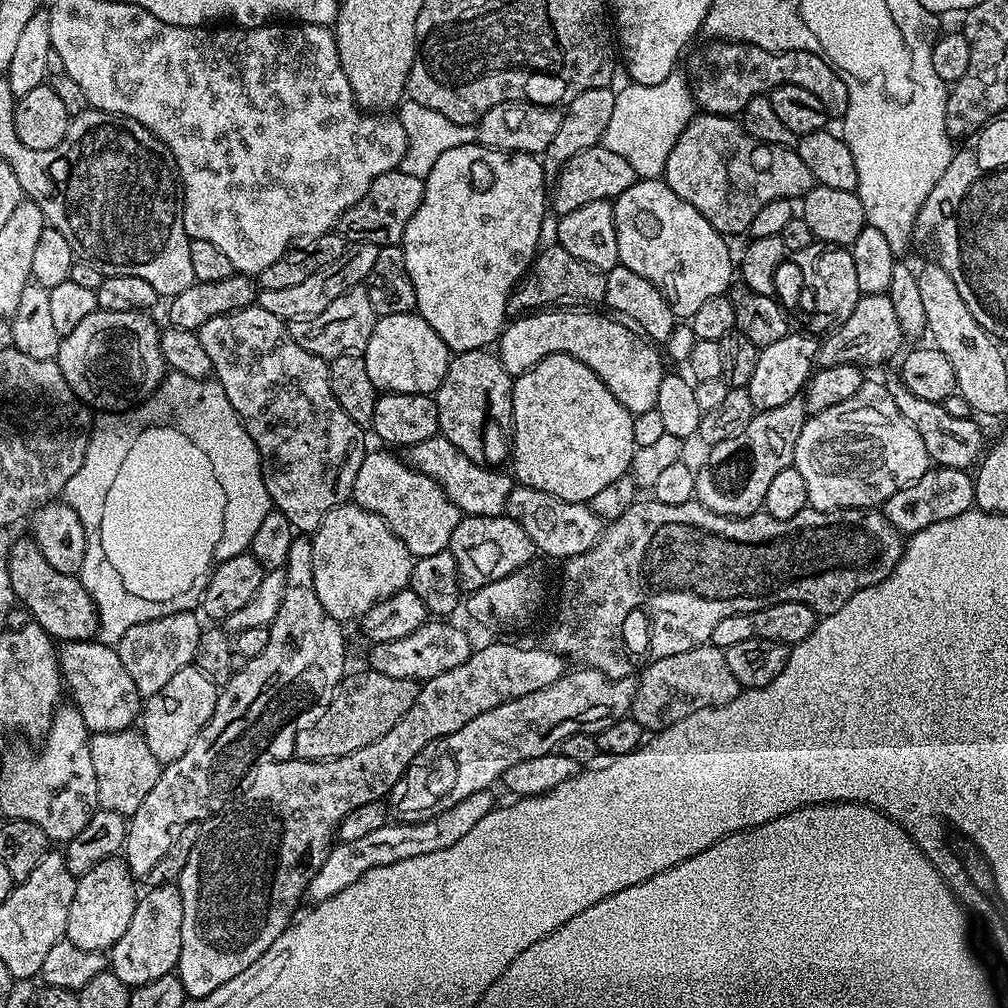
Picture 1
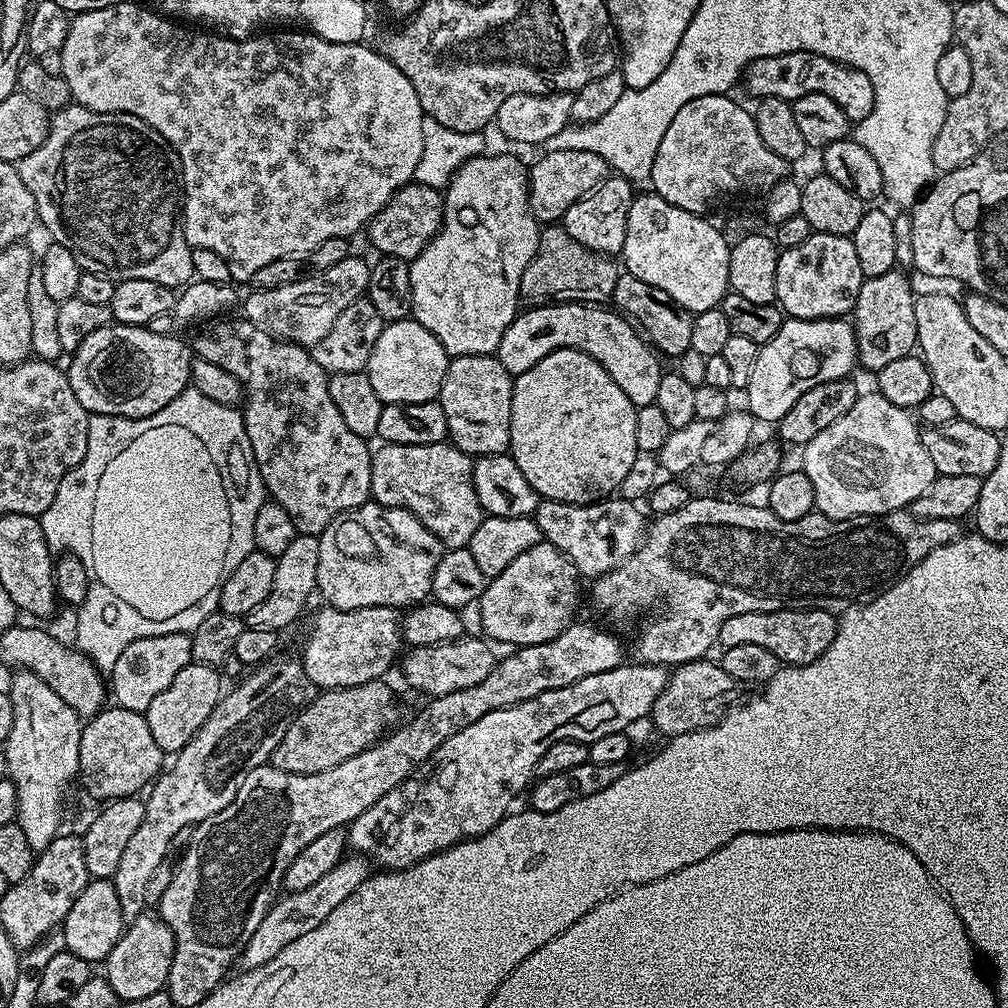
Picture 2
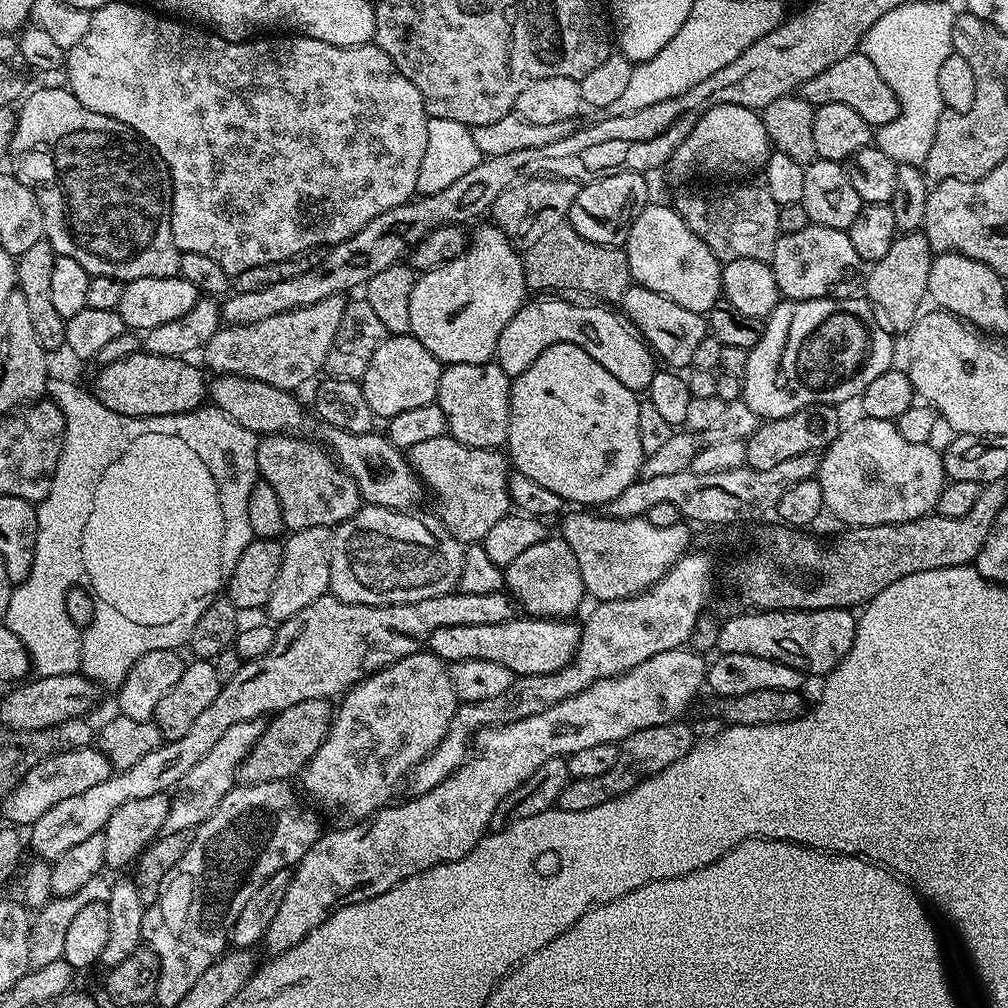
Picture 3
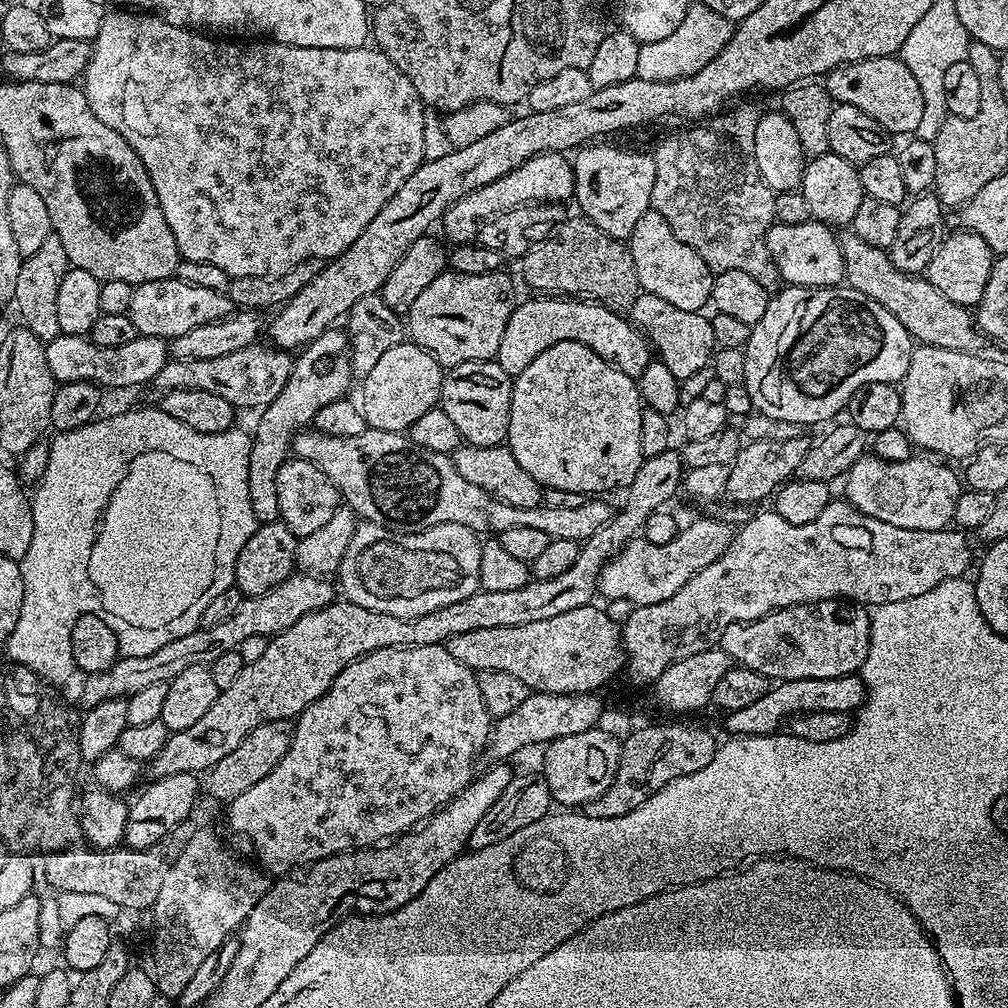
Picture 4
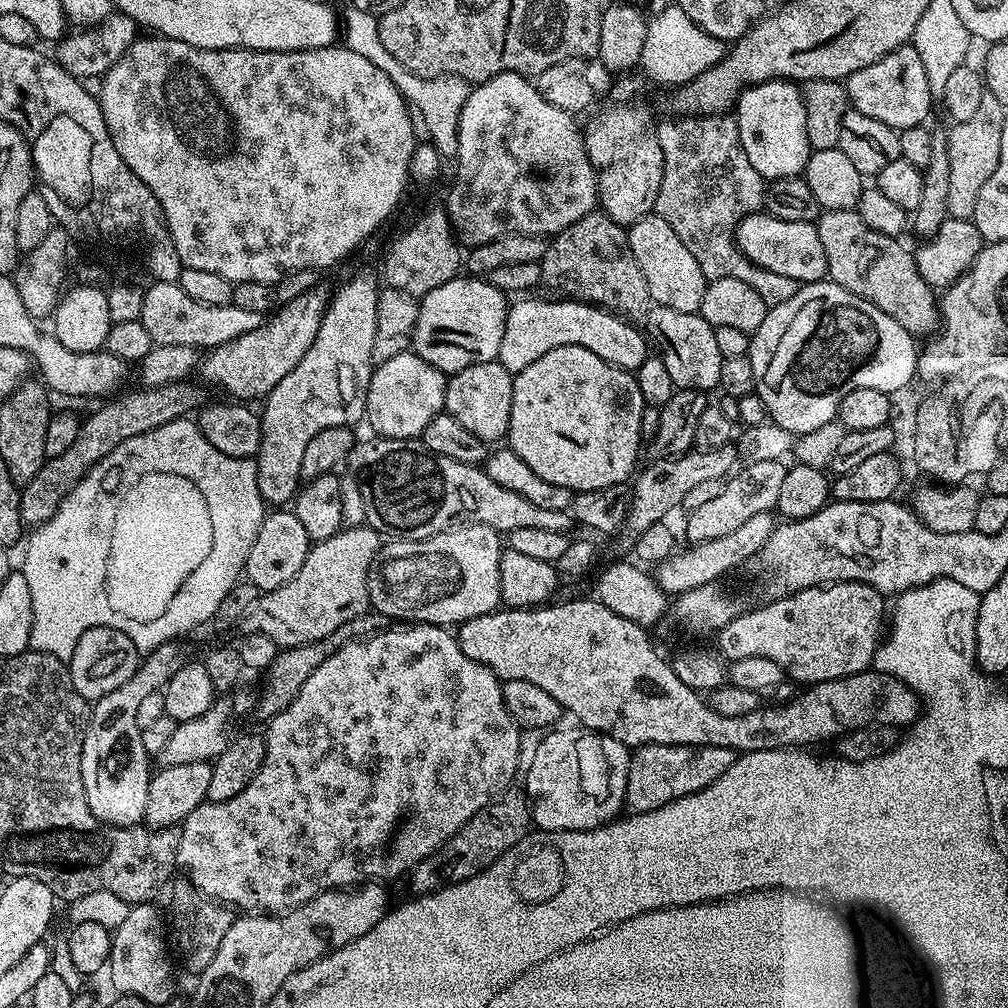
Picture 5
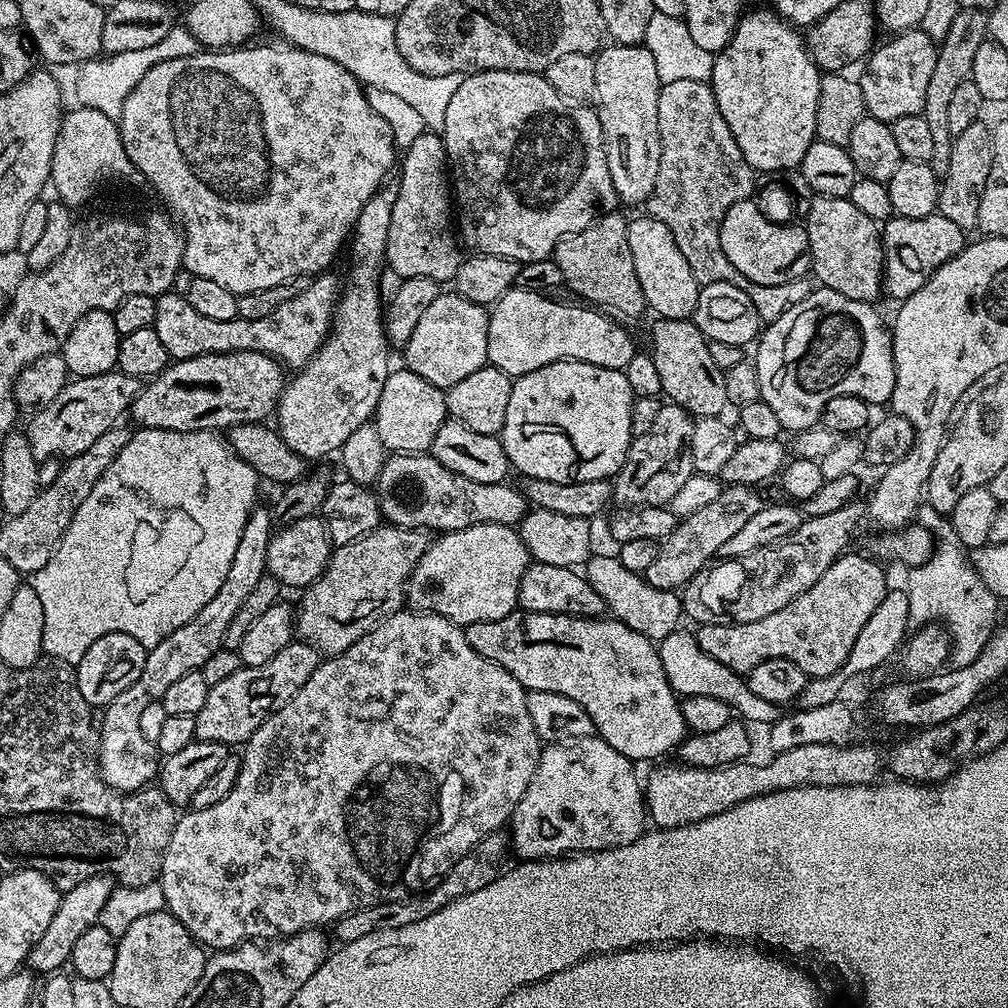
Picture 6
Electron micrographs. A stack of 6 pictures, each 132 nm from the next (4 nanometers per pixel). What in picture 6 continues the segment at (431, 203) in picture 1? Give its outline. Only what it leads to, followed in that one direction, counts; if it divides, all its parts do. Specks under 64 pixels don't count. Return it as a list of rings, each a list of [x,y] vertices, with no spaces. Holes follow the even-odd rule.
[[[455,290],[441,291],[440,296],[434,298],[434,302],[430,302],[430,307],[422,313],[422,319],[418,321],[414,335],[403,348],[403,367],[418,374],[418,378],[426,378],[426,382],[445,390],[462,382],[462,378],[474,374],[474,370],[488,364],[488,313],[489,309],[485,305],[470,302],[466,298],[462,298]]]

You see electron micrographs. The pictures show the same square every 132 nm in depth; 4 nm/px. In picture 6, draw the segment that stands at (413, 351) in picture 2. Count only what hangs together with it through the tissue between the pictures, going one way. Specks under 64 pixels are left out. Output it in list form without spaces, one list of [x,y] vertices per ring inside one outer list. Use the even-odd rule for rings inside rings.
[[[406,367],[397,368],[397,372],[396,369],[389,371],[386,386],[382,386],[382,398],[378,398],[374,423],[389,453],[424,454],[431,449],[438,426],[449,419],[448,398],[445,389],[426,382],[426,378],[418,378],[418,374]]]

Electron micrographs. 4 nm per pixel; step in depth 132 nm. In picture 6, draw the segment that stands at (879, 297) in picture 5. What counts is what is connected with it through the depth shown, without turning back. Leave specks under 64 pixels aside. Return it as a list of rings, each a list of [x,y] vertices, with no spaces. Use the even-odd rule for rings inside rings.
[[[816,196],[810,206],[810,214],[803,217],[802,223],[810,242],[810,272],[815,283],[838,294],[846,294],[846,298],[875,305],[876,299],[882,296],[884,287],[884,242],[881,225],[862,214],[862,210],[858,210],[858,206],[854,206],[854,202],[847,196]]]

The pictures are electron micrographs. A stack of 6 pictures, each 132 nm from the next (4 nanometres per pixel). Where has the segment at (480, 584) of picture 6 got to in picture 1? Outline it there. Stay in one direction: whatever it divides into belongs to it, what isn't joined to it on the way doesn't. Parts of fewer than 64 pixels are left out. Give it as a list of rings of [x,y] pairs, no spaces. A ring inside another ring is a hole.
[[[355,502],[340,504],[311,533],[312,549],[314,550],[314,590],[318,590],[318,602],[334,619],[341,622],[359,621],[378,601],[398,594],[412,583],[412,566],[414,558],[410,550],[399,538],[370,510],[360,508]]]

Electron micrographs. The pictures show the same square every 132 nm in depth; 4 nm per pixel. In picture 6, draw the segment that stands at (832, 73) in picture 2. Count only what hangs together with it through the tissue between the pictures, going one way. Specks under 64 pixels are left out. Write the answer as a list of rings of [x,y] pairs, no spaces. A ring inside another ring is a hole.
[[[919,26],[893,35],[891,38],[888,38],[888,41],[881,48],[879,45],[867,57],[866,63],[863,65],[863,67],[865,66],[864,73],[859,73],[858,76],[862,86],[865,113],[879,120],[887,120],[889,122],[898,118],[906,118],[906,114],[921,115],[926,106],[926,89],[930,82],[930,74],[934,71],[937,47],[937,41],[932,40],[930,34],[926,34],[924,29]]]

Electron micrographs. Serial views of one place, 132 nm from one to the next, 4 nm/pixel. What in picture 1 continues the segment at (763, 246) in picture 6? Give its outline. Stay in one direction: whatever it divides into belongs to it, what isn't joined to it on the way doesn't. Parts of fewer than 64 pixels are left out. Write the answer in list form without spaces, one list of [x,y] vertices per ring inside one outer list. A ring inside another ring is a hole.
[[[814,243],[806,250],[795,253],[796,268],[800,271],[800,312],[811,331],[824,334],[850,318],[861,293],[854,270],[854,259],[844,246]]]

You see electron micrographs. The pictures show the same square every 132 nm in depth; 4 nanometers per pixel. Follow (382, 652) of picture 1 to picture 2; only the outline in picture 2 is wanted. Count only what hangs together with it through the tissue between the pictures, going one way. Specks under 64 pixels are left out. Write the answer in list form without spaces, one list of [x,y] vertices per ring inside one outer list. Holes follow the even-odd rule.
[[[468,634],[459,640],[447,640],[441,644],[409,647],[402,656],[405,682],[420,692],[428,692],[429,697],[452,694],[454,690],[476,686],[498,663],[498,656],[492,653],[493,645],[487,639],[479,639],[475,640]]]

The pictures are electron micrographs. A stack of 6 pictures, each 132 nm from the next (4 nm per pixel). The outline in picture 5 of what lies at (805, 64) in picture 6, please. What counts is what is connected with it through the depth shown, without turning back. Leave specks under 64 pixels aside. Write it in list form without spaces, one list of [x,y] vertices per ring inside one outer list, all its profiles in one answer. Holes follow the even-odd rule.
[[[767,80],[752,84],[736,99],[734,115],[742,150],[746,150],[750,166],[754,166],[754,170],[758,170],[765,181],[803,173],[814,150],[810,146],[810,138],[806,138],[806,108],[799,83]]]

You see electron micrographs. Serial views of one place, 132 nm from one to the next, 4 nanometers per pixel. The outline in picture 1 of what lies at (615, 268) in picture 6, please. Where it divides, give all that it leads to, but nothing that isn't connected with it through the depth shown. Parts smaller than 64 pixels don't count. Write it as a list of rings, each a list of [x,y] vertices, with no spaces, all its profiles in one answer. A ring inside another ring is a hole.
[[[558,246],[539,249],[523,280],[508,300],[508,316],[519,318],[537,310],[592,310],[604,304],[606,275],[591,268],[586,262],[578,262],[571,254]]]

